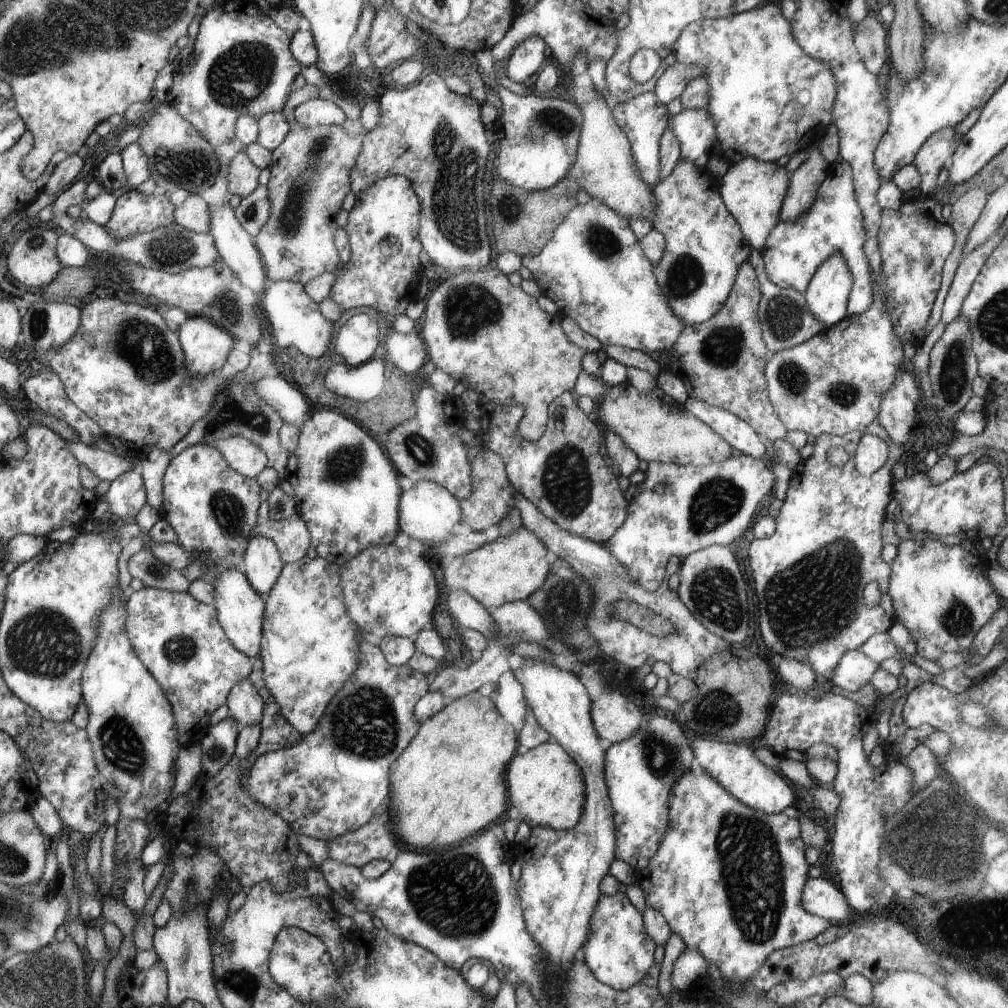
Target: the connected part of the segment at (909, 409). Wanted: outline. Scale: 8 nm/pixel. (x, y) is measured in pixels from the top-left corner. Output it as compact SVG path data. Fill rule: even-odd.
M911 367L902 369L894 379L893 387L881 398L880 414L877 419L896 444L904 445L914 428L914 416L920 402L922 390L911 373Z

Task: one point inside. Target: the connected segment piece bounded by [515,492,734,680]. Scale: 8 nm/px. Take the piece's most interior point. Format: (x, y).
(685, 649)

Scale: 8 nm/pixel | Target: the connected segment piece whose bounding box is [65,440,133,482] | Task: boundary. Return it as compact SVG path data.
M65 440L71 453L101 480L113 481L118 475L133 469L133 460L118 453L106 452L82 441Z

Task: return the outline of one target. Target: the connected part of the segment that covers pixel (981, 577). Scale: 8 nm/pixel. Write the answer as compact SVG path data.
M930 535L901 540L891 565L889 593L896 612L895 622L901 622L910 631L917 646L916 653L922 658L937 662L944 652L972 649L972 642L980 628L992 618L996 610L1006 605L987 579L986 566L983 553L974 556L958 545L947 546L942 539Z

